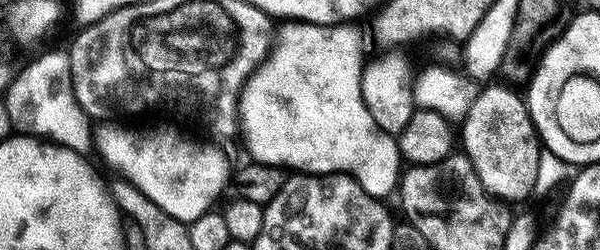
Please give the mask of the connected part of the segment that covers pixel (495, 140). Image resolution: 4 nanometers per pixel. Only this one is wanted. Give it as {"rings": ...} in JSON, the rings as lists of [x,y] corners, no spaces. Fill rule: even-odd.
{"rings":[[[492,83],[483,93],[472,99],[461,121],[461,148],[471,159],[477,178],[496,200],[523,200],[535,191],[541,141],[527,109],[527,101],[514,87]],[[507,87],[507,88],[502,88]]]}

